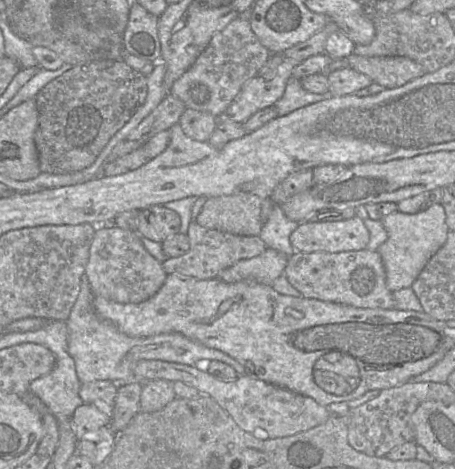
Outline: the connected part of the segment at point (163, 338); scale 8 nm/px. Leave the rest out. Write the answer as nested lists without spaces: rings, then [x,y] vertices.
[[[84,275],[77,300],[68,320],[69,354],[74,359],[76,373],[81,383],[109,380],[115,383],[132,381],[133,368],[140,360],[155,360],[193,366],[202,360],[217,360],[236,370],[238,376],[246,375],[245,368],[234,358],[220,350],[204,346],[179,333],[164,333],[148,337],[131,337],[119,331],[114,325],[100,319],[92,307],[93,293]]]

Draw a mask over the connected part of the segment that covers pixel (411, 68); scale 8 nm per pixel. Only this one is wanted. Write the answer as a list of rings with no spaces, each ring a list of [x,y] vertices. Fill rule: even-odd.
[[[351,54],[346,58],[348,67],[369,77],[384,89],[400,87],[425,70],[415,61],[403,56],[361,56]]]

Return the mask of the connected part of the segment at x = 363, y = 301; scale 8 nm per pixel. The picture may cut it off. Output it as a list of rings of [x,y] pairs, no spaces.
[[[362,249],[340,253],[295,252],[284,270],[288,282],[303,298],[332,302],[356,308],[392,309],[393,292],[386,286],[386,272],[377,251]]]

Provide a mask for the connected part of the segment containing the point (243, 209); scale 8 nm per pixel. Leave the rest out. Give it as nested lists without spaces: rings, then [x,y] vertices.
[[[238,193],[207,198],[196,218],[197,224],[240,236],[258,236],[262,228],[262,199]]]

